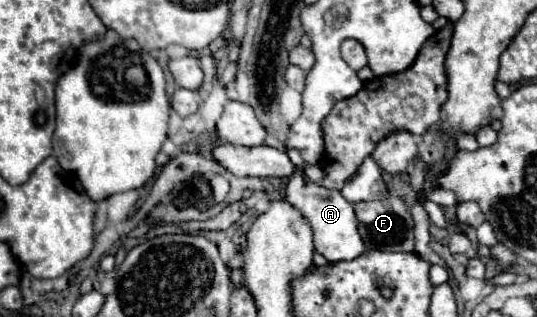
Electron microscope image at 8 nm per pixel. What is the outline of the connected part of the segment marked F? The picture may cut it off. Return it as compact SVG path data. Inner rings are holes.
M389 195L379 201L359 201L355 203L355 215L359 221L359 235L367 249L413 251L413 217L399 197Z

